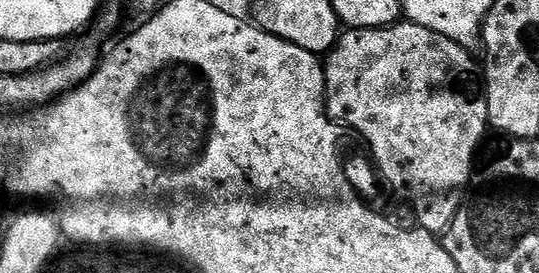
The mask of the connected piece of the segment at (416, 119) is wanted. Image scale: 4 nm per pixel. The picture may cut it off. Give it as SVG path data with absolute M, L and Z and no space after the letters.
M398 21L391 27L358 27L349 29L338 38L332 51L328 52L325 64L325 106L329 112L330 120L338 124L350 127L358 131L365 138L377 167L381 170L383 178L389 182L393 191L398 191L407 202L413 206L413 215L417 218L416 226L422 231L428 231L430 235L444 236L446 229L455 221L455 213L459 209L463 198L463 192L469 186L469 179L473 176L475 160L478 158L477 146L481 143L485 131L489 127L489 114L487 113L487 101L485 100L485 84L483 71L473 60L474 56L465 47L459 46L455 41L443 37L443 33L435 33L431 29L423 29L423 25L415 25L408 21Z

